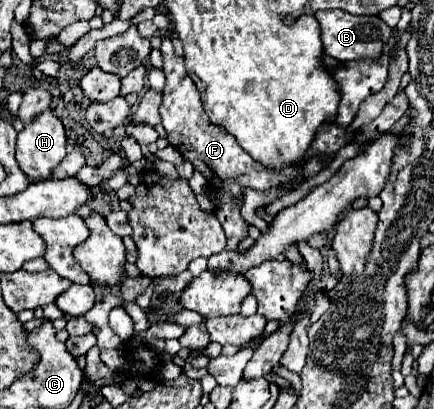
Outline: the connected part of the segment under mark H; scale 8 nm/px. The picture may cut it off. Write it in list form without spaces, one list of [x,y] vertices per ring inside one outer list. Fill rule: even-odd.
[[[51,109],[41,111],[17,137],[17,163],[33,181],[47,179],[65,153],[65,129]]]

